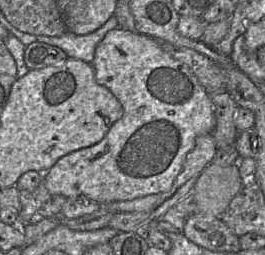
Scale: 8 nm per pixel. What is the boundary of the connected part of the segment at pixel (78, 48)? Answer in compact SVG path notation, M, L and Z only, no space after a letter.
M112 16L100 28L87 35L73 35L71 33L65 33L60 37L40 35L37 38L37 42L60 48L70 59L81 60L91 64L97 45L107 32L118 28L118 20Z

